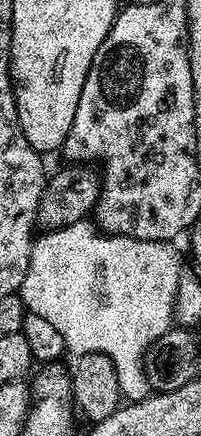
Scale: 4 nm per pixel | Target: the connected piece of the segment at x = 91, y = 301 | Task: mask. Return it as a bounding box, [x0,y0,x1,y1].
[18,219,182,402]

